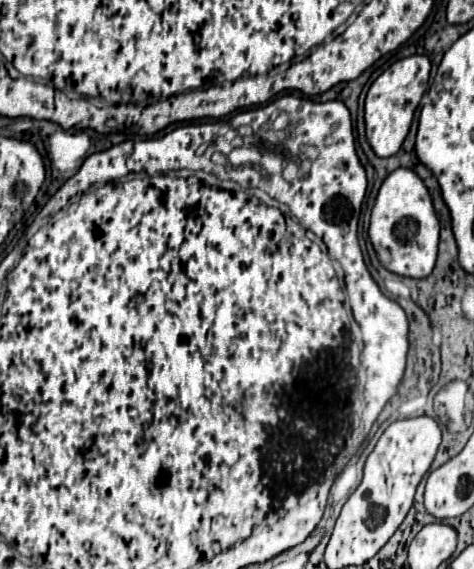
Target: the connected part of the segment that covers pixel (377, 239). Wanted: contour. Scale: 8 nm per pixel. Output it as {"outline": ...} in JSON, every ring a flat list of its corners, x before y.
{"outline":[[397,169,383,181,371,211,369,239,375,247,379,263,387,271,411,279,425,279,431,275,437,261,439,221,431,195,415,171]]}

